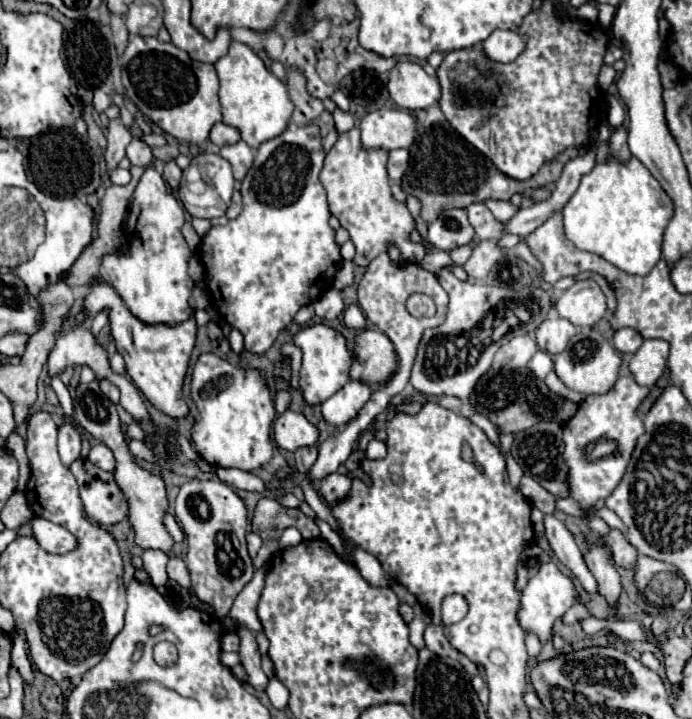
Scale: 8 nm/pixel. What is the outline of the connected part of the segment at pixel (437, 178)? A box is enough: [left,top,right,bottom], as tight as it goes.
[402,122,578,222]

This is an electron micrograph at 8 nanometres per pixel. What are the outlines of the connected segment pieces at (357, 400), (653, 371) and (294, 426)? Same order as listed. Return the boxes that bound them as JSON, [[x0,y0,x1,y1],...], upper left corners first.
[[322,380,372,428],[630,340,670,388],[274,410,318,450]]

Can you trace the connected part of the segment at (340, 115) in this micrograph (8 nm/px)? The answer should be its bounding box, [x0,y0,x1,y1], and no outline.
[332,108,354,134]

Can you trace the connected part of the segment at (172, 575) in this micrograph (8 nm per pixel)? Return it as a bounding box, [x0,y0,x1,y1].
[168,556,194,592]

